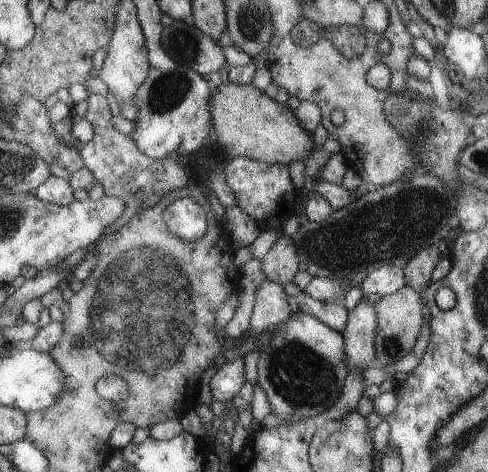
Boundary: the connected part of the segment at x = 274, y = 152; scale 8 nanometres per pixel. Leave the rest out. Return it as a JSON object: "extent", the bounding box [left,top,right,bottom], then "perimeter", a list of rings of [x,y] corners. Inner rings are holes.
{"extent":[211,80,313,163],"perimeter":[[[230,80],[221,83],[211,95],[213,129],[221,149],[231,158],[245,157],[265,163],[306,161],[313,148],[312,133],[307,133],[287,104],[281,105],[266,93],[257,91],[249,82],[237,85]]]}

